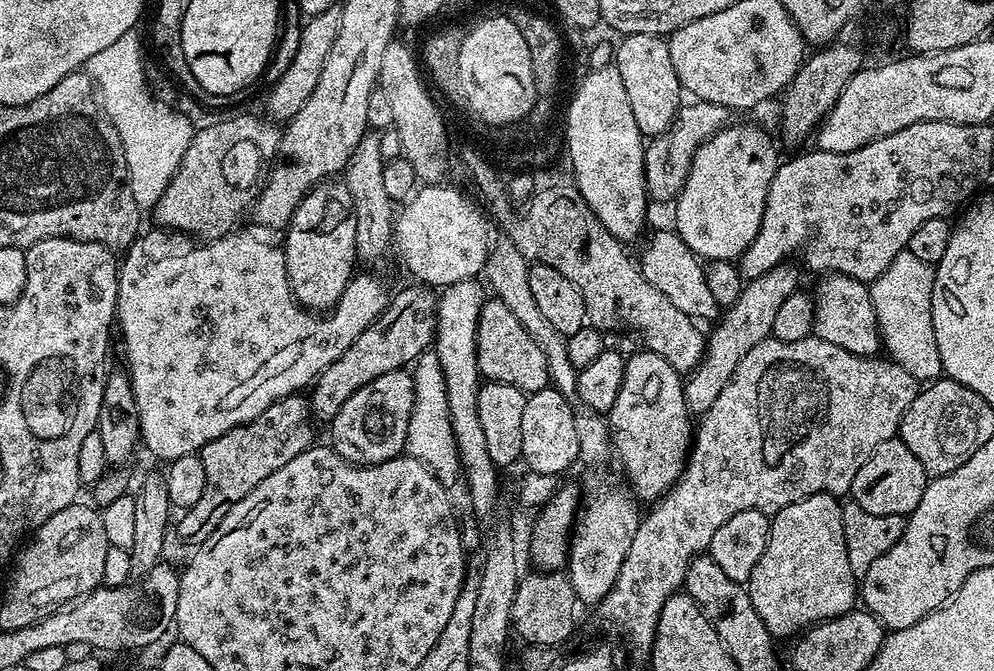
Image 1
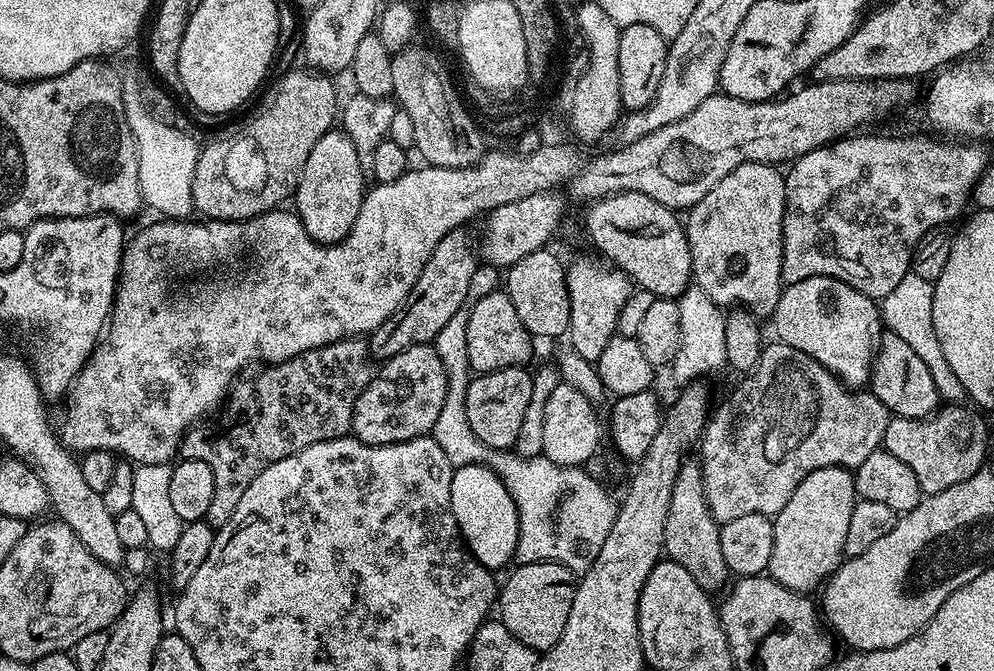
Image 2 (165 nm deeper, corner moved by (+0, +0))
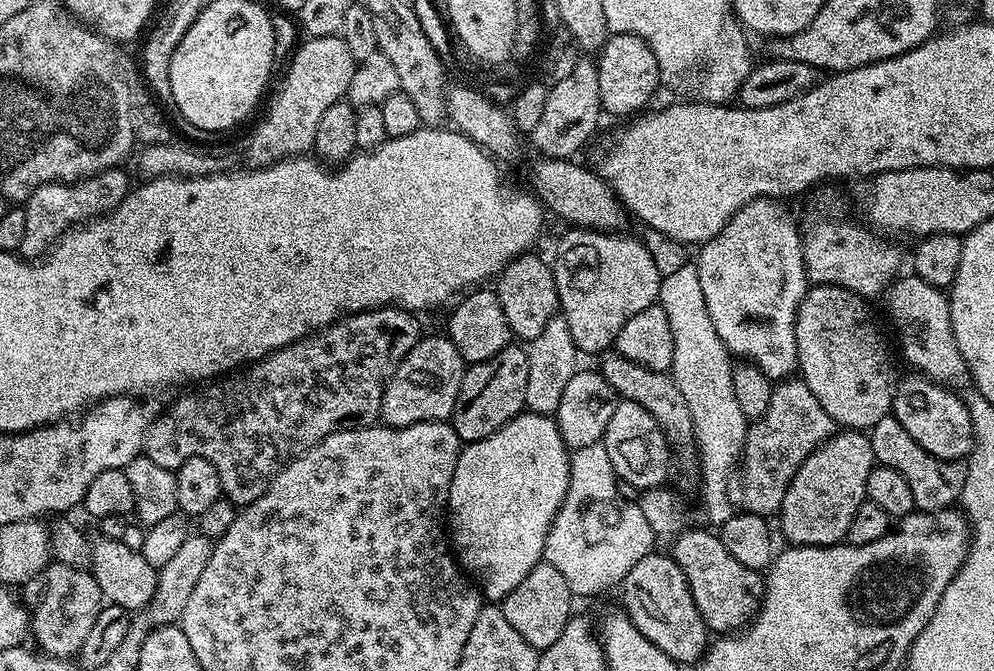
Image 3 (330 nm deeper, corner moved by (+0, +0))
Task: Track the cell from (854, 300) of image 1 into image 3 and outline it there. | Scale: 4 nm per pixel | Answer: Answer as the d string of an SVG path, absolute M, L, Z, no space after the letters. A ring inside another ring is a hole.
M908 374L895 385L892 398L891 415L902 422L902 430L922 446L934 458L943 460L963 461L971 452L974 442L974 426L970 422L970 410L968 405L953 389L946 388L942 384L935 384L927 376Z

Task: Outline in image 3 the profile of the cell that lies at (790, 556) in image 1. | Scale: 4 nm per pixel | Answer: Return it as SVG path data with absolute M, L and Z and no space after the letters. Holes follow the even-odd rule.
M840 430L825 444L819 444L804 459L798 474L794 474L778 513L787 543L819 548L841 543L848 535L858 506L866 503L866 482L875 464L872 447L863 431Z

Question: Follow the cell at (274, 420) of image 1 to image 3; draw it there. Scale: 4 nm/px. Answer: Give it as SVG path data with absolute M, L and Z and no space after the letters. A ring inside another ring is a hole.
M391 306L353 312L311 336L296 340L277 352L269 352L235 375L213 379L201 387L204 389L200 393L178 397L169 406L168 416L157 415L153 419L144 436L143 455L148 456L150 462L173 470L195 456L206 458L206 462L218 470L223 499L237 506L253 504L262 498L281 468L309 452L315 444L322 443L330 434L377 423L388 379L422 338L420 320L419 315L405 308Z

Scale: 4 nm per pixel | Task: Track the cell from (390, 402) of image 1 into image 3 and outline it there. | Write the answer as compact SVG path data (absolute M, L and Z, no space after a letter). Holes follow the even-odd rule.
M425 335L402 358L402 362L388 379L382 394L379 419L389 428L405 428L415 424L425 424L431 420L447 421L452 415L458 390L462 390L462 378L466 365L458 346L447 335Z

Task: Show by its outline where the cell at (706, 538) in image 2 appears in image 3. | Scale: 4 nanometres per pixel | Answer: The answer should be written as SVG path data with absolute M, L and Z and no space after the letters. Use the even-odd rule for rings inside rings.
M609 350L599 357L599 372L606 378L606 382L610 382L610 386L615 390L620 400L632 400L638 406L642 406L642 410L646 410L650 414L650 418L654 418L654 422L658 422L660 429L664 431L664 437L668 439L668 447L673 453L676 452L680 456L688 456L684 460L684 484L688 488L695 489L698 484L698 460L697 451L692 434L692 423L690 422L690 406L686 406L686 398L682 398L682 390L678 390L676 383L672 381L668 372L659 372L658 370L650 370L646 366L638 366L638 362L630 362L630 358L626 358L621 352Z

